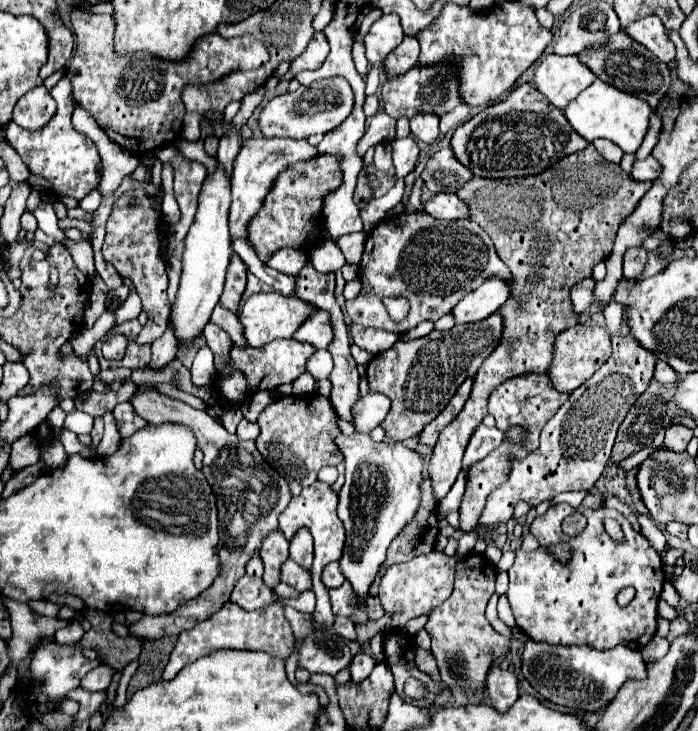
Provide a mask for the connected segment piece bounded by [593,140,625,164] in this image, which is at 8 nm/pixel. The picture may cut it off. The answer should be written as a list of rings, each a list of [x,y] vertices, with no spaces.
[[[595,140],[593,146],[599,150],[599,154],[601,154],[603,158],[607,158],[607,160],[613,162],[613,164],[619,164],[621,158],[623,158],[623,154],[625,154],[617,144],[613,144],[613,142],[609,142],[609,140]]]

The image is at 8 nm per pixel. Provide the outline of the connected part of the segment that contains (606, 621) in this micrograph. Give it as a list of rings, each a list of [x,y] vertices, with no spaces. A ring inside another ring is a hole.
[[[557,504],[531,522],[531,534],[539,540],[539,548],[529,554],[517,550],[515,564],[509,568],[507,590],[515,622],[531,640],[565,646],[587,644],[597,650],[625,644],[633,650],[641,650],[655,636],[657,602],[665,580],[661,556],[629,522],[621,524],[625,542],[615,544],[603,528],[607,510],[609,508],[589,510],[583,506],[571,508],[569,504]],[[573,512],[581,512],[587,518],[587,528],[575,538],[561,530],[561,522]],[[563,542],[571,546],[571,560],[567,564],[561,564],[549,552],[551,544]],[[625,586],[635,586],[637,596],[629,606],[621,608],[615,596]]]

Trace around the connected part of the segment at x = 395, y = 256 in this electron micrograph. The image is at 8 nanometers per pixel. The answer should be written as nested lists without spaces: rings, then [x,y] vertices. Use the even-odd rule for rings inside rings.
[[[403,212],[397,216],[389,216],[381,220],[365,240],[363,260],[359,264],[359,278],[363,282],[363,288],[357,298],[347,300],[347,312],[355,324],[371,326],[379,330],[387,330],[393,334],[403,334],[417,326],[421,320],[437,320],[453,310],[453,306],[471,290],[481,286],[487,278],[503,278],[511,280],[511,272],[505,266],[505,262],[497,256],[495,246],[489,238],[489,234],[473,220],[437,220],[429,216],[427,212]],[[385,296],[405,296],[411,302],[409,318],[403,320],[403,324],[397,324],[389,318],[387,310],[383,310],[381,298]]]

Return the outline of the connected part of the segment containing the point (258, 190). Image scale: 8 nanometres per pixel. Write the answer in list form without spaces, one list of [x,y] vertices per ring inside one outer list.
[[[261,136],[245,140],[241,152],[235,158],[235,168],[231,176],[231,208],[229,208],[231,238],[247,240],[249,222],[261,210],[263,200],[267,198],[273,186],[273,180],[295,162],[307,162],[313,160],[315,156],[319,156],[317,148],[305,140],[263,140]]]

